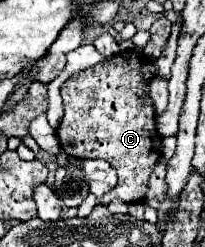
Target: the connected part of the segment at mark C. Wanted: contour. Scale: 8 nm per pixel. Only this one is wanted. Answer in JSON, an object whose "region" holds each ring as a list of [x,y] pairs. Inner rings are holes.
{"region":[[[139,50],[119,52],[97,66],[73,74],[61,86],[65,114],[57,128],[57,138],[63,152],[73,158],[103,158],[119,174],[117,186],[103,196],[103,206],[113,198],[121,198],[123,202],[143,202],[149,176],[161,158],[155,108],[149,96],[149,82],[143,76],[147,62],[151,60]],[[141,90],[145,90],[145,96],[139,96]]]}

